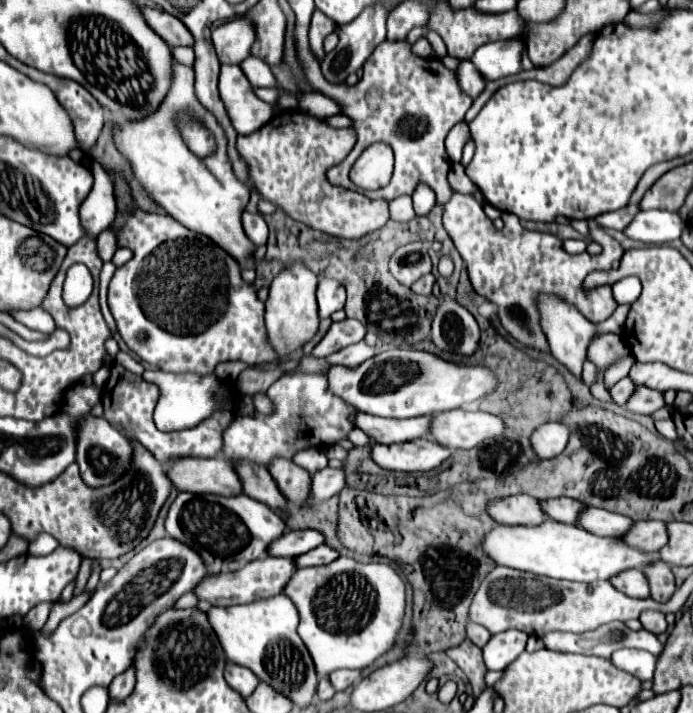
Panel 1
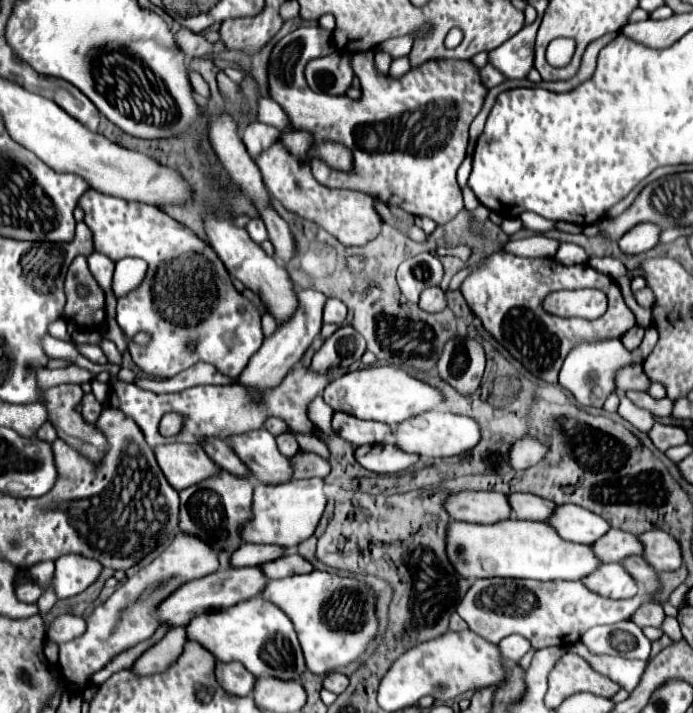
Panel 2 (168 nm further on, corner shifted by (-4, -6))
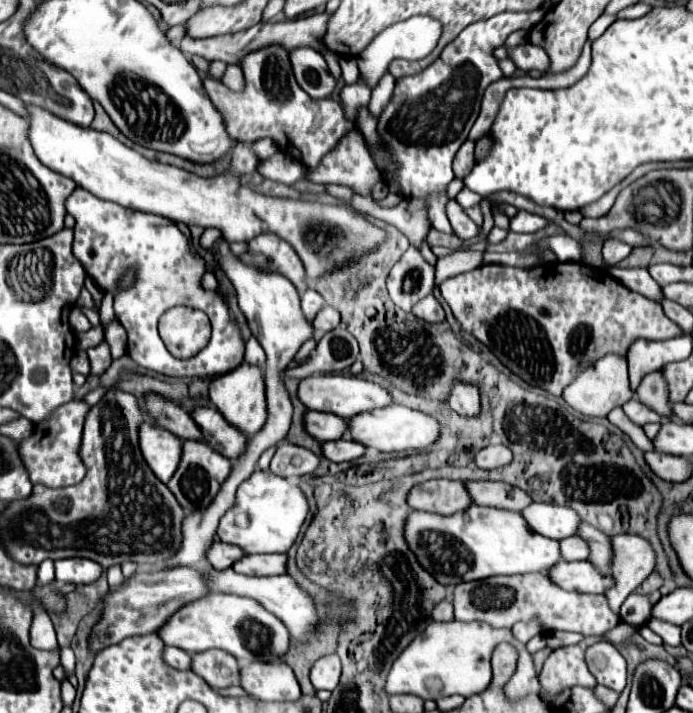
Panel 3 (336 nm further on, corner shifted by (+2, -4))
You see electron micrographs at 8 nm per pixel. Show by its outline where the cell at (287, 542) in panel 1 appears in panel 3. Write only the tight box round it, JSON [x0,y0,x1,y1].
[208,542,242,570]

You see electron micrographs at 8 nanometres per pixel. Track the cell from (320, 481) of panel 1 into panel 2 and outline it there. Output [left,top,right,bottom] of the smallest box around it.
[242,478,326,548]

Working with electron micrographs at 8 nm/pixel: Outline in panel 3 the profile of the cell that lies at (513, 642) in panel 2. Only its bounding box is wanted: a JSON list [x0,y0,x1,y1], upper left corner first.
[512,622,542,642]

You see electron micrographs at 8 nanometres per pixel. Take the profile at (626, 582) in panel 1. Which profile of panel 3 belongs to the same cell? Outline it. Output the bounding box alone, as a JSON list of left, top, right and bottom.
[548,560,614,594]

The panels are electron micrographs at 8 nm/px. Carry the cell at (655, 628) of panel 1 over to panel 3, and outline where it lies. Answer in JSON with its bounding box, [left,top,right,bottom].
[620,594,652,624]

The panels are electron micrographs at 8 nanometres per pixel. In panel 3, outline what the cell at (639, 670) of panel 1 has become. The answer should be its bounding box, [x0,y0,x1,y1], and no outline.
[586,642,626,694]

